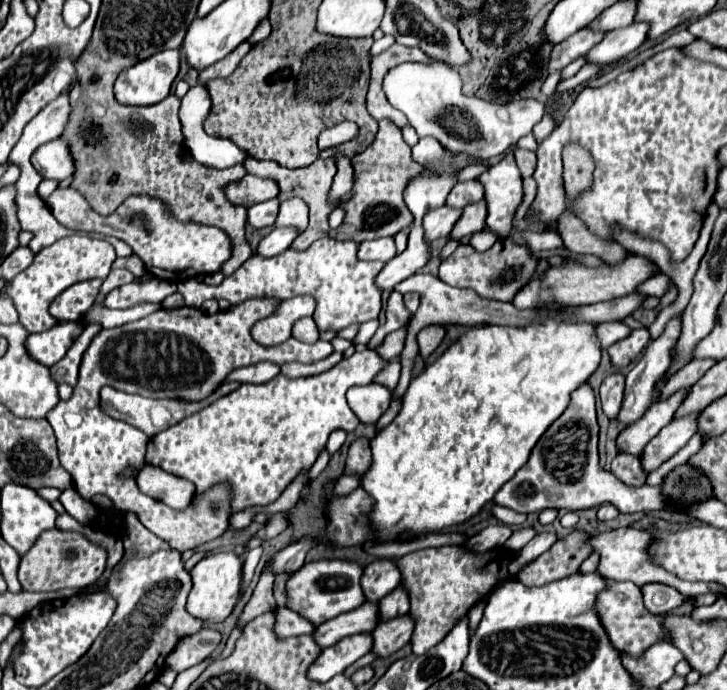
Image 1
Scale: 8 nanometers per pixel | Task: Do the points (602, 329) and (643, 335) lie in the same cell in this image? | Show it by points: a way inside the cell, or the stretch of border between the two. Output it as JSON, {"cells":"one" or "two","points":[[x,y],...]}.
{"cells":"two","points":[[606,349],[609,349],[613,344],[616,344],[617,342],[620,342],[621,340],[628,338],[631,335],[632,330]]}

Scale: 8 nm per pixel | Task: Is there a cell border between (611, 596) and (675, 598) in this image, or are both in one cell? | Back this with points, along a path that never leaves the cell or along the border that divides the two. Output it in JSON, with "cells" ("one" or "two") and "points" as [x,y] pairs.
{"cells":"two","points":[[640,587],[641,594],[643,597],[643,604],[645,605],[645,608],[651,614],[664,615]]}

